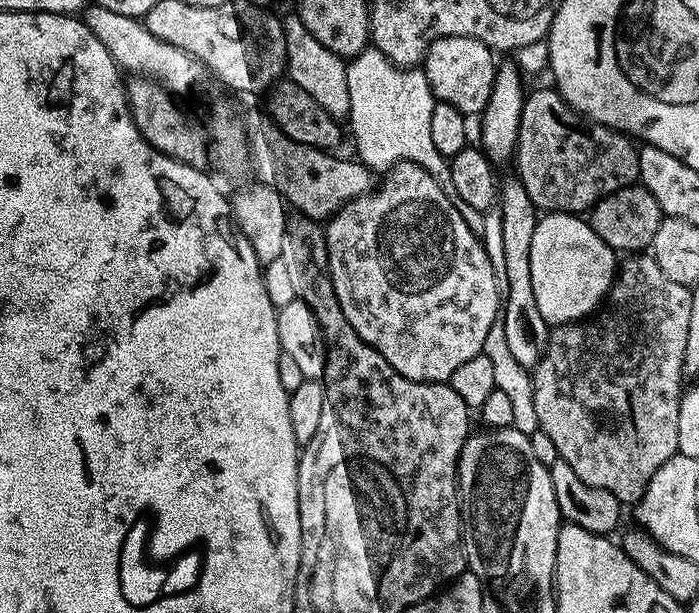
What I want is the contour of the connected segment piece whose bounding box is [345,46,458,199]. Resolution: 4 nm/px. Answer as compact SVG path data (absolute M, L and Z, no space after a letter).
M371 46L365 48L359 55L351 57L345 65L347 72L347 90L350 95L347 119L350 122L350 130L356 146L355 155L361 164L374 172L387 171L392 165L402 161L410 161L420 165L431 174L442 192L448 198L455 199L457 190L451 180L451 167L447 159L434 146L430 131L430 119L433 118L433 106L436 103L432 88L428 84L423 69L419 67L411 69L398 68L388 63L381 51Z

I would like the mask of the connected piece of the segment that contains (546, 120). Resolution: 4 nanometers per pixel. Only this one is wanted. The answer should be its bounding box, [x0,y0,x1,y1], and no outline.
[514,87,638,213]

